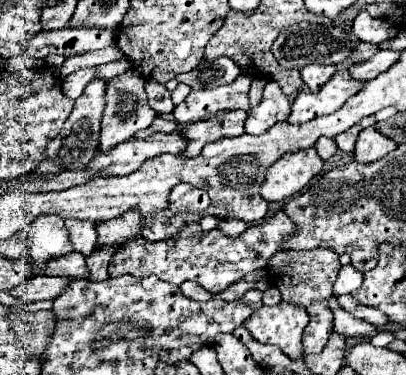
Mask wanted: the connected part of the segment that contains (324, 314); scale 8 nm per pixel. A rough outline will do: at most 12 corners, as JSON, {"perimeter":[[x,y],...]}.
{"perimeter":[[287,250],[267,262],[281,298],[305,306],[305,354],[333,332],[331,250]]}

